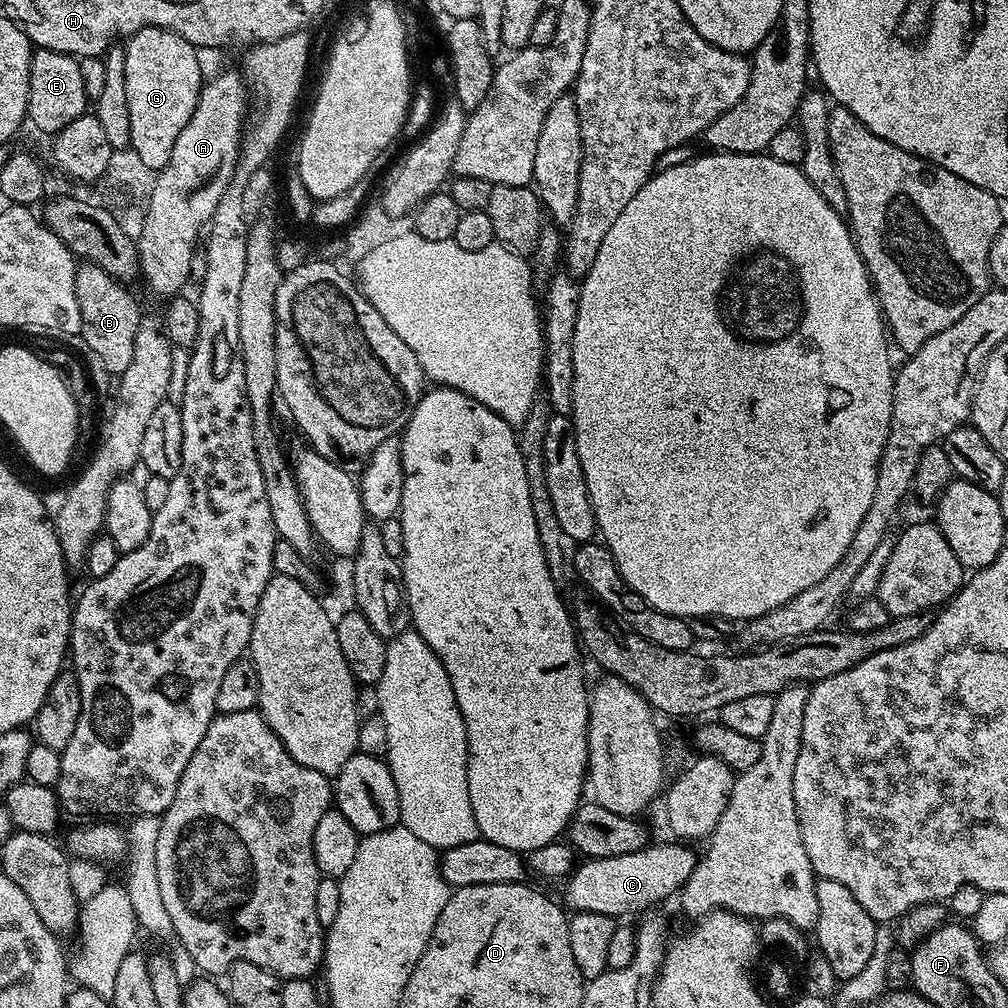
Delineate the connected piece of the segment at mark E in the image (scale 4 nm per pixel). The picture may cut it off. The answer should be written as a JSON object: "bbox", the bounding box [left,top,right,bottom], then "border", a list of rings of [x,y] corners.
{"bbox":[28,48,90,134],"border":[[[36,48],[30,62],[30,90],[28,91],[29,125],[33,124],[40,132],[55,134],[60,132],[74,118],[85,115],[90,101],[86,94],[86,86],[82,86],[82,70],[77,57],[67,56],[58,50]]]}

